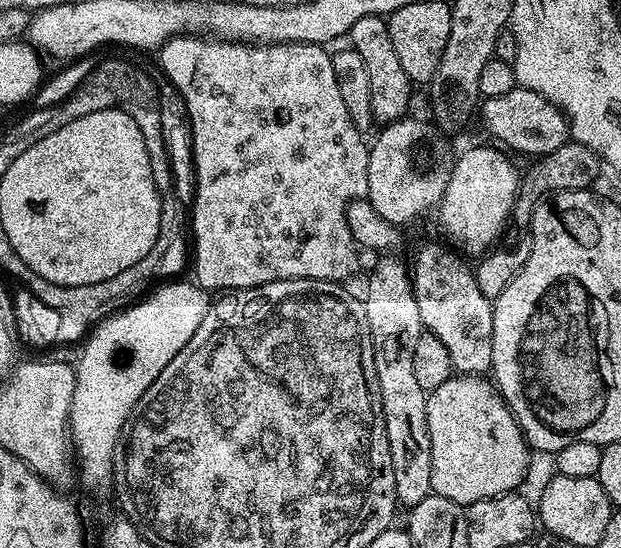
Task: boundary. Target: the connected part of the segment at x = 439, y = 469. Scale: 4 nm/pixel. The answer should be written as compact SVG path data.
M454 374L439 390L425 397L424 431L429 438L431 450L431 478L427 484L436 495L451 498L451 502L468 506L483 498L502 496L504 492L520 489L521 479L529 468L531 449L525 443L525 435L513 417L513 411L488 379L475 374Z

